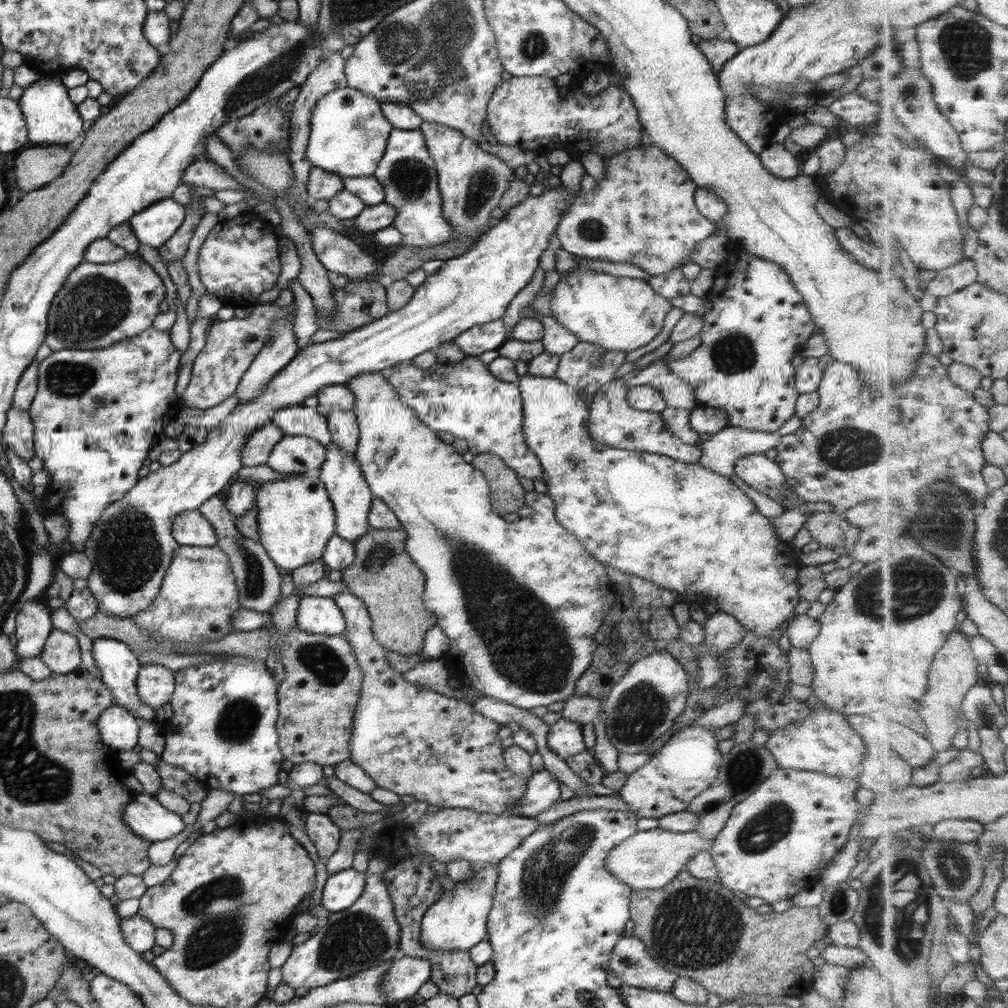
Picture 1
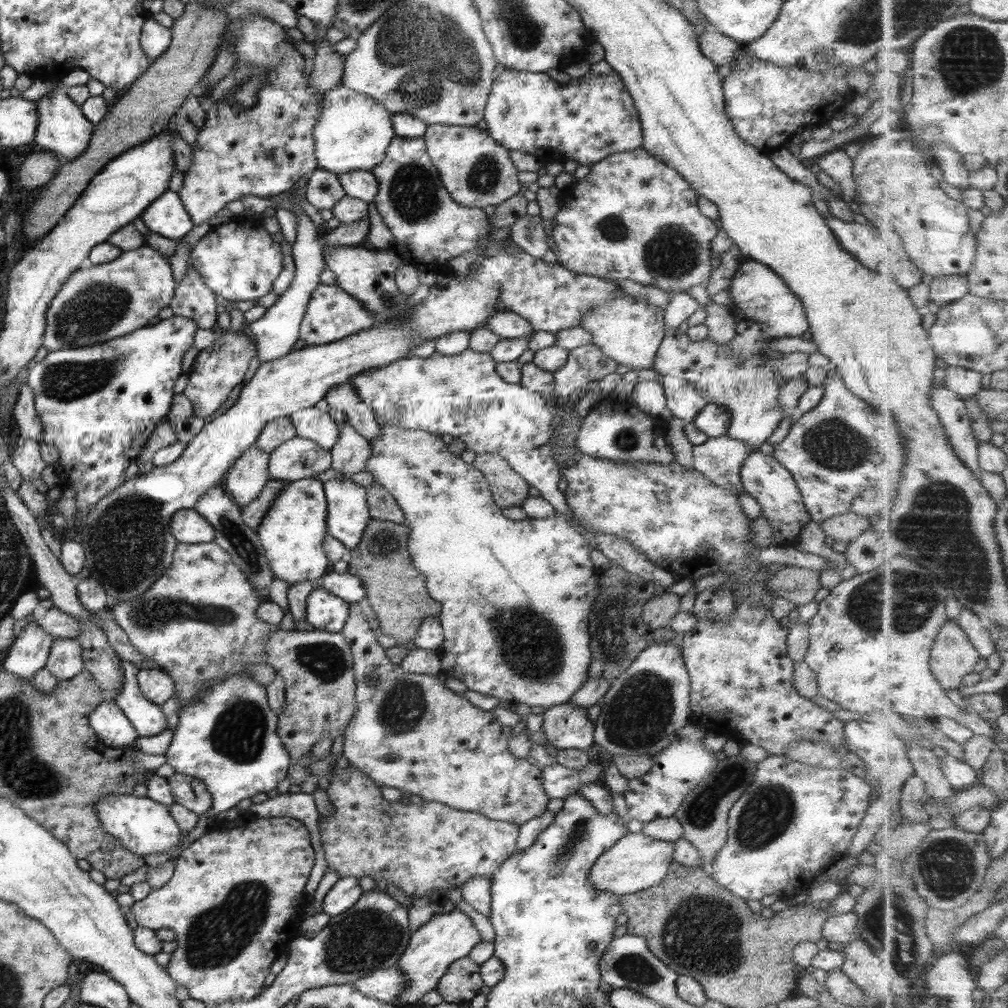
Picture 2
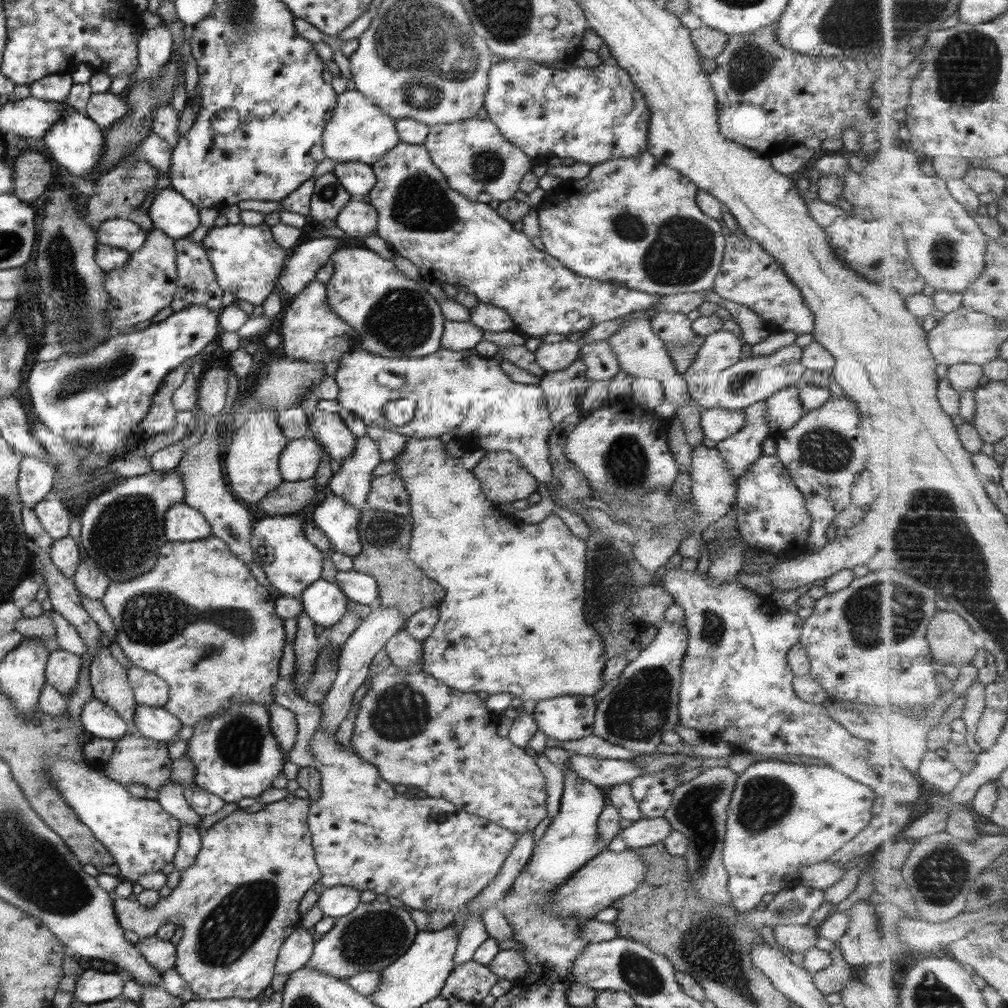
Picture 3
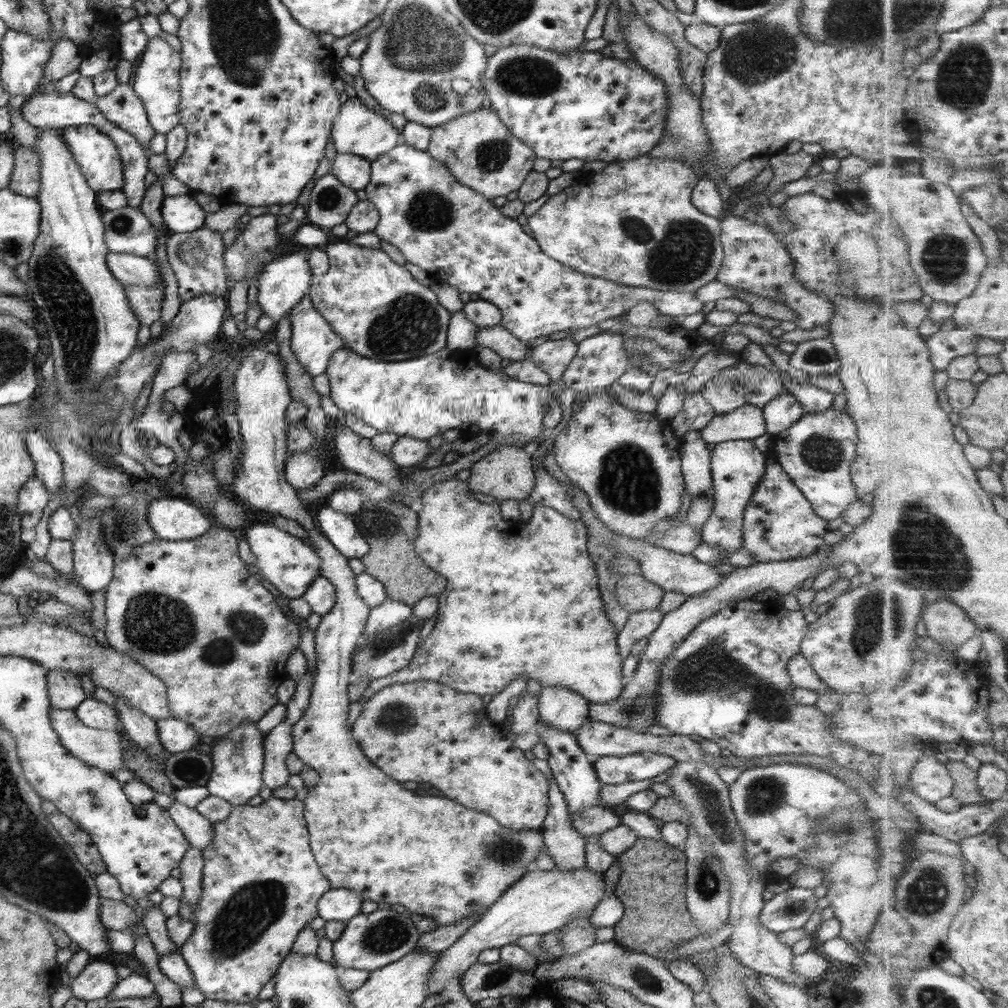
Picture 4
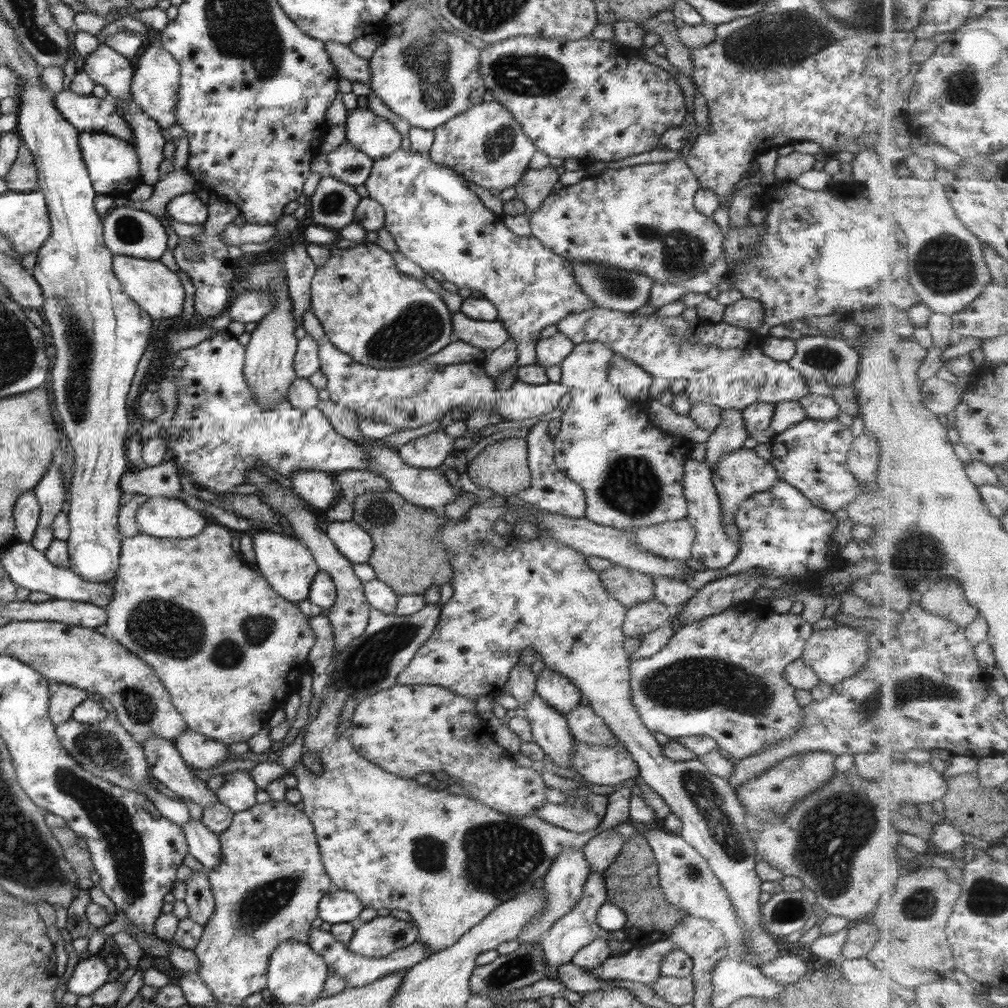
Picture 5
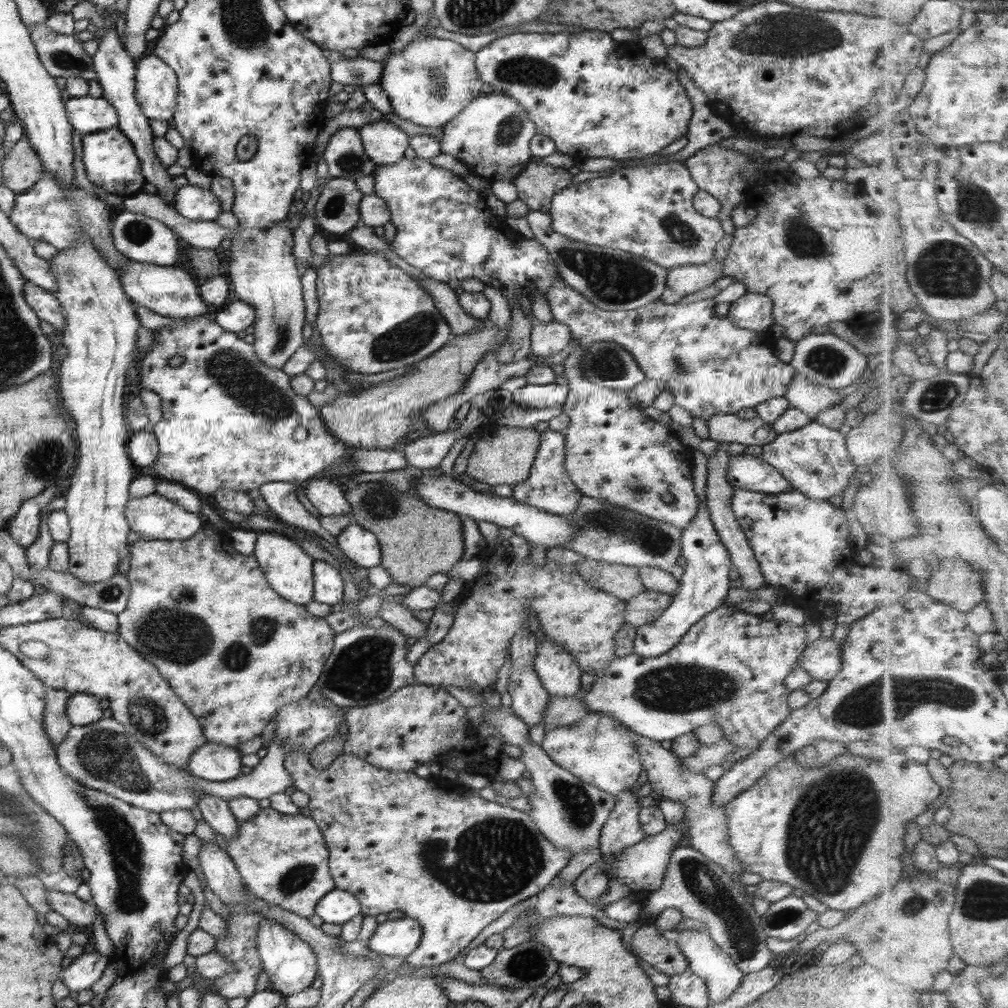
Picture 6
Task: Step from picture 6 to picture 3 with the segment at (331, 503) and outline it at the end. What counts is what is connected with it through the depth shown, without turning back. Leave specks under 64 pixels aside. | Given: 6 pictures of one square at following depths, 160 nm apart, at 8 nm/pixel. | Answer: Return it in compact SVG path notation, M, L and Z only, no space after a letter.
M305 436L288 440L279 453L277 466L283 481L297 482L312 478L322 461L322 450Z

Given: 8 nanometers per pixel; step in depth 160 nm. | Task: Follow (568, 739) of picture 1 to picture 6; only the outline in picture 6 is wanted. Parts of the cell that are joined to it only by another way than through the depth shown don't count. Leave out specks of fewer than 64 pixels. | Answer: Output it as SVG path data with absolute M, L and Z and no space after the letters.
M544 640L538 645L532 671L550 697L575 697L581 690L581 672L577 663L562 646L554 642Z

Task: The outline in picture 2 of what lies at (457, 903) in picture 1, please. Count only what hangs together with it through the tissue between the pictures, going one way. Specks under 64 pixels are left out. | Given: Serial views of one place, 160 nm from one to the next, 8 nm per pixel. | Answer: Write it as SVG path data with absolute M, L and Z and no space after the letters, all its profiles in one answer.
M458 908L437 912L433 917L420 923L417 930L412 931L406 949L395 964L402 970L406 985L393 1005L398 1007L403 1004L413 1004L419 1000L421 994L433 990L449 963L467 956L479 941L479 932L471 923L471 919Z

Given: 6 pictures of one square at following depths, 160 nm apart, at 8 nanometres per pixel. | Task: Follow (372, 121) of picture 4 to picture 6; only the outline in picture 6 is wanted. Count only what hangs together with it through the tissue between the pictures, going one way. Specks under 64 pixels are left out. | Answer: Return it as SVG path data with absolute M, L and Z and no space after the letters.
M381 118L357 128L364 153L376 165L390 165L403 157L410 135Z

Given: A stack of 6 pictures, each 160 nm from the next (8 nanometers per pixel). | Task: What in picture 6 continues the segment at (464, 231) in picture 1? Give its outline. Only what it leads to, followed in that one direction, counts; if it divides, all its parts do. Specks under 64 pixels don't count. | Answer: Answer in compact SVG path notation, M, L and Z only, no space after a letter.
M480 94L457 116L440 126L440 153L457 158L469 172L490 182L509 182L531 162L529 141L535 136L527 113L506 94Z

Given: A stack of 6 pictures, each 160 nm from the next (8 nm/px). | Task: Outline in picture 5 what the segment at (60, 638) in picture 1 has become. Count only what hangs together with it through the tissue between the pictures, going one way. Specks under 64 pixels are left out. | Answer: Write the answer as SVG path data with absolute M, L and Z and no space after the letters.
M48 681L48 717L54 726L71 719L73 709L88 697L87 692L58 682Z

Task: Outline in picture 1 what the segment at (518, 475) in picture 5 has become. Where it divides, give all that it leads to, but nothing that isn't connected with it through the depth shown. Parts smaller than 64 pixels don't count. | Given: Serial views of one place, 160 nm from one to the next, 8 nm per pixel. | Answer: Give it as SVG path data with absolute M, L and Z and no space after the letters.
M491 453L474 455L471 464L485 477L492 510L498 516L517 512L524 505L524 488L516 474L498 456Z

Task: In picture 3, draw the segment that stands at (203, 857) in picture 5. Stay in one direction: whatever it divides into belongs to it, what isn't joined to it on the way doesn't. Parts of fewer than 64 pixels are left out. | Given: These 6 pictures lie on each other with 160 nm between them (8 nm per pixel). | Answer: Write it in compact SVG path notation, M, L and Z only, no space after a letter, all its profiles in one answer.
M171 782L161 785L157 790L156 802L159 807L173 816L178 822L187 823L197 828L197 822L201 817L189 808L189 804L183 797L181 786Z

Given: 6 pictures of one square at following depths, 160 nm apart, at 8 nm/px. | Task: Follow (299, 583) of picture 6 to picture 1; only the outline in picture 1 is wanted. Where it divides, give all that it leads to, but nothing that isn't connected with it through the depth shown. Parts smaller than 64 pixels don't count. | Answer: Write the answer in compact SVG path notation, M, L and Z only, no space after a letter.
M316 473L285 475L258 484L254 492L258 543L279 568L292 571L321 558L329 537L334 536L335 513L325 485Z

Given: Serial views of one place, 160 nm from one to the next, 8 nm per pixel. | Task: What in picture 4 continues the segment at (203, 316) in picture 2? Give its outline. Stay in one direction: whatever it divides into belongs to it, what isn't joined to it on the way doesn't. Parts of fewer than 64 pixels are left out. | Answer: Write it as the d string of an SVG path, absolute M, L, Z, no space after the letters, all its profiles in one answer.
M202 226L193 232L172 233L165 241L167 261L177 284L177 297L180 303L202 295L223 297L228 295L227 276L223 269L223 250L221 233Z

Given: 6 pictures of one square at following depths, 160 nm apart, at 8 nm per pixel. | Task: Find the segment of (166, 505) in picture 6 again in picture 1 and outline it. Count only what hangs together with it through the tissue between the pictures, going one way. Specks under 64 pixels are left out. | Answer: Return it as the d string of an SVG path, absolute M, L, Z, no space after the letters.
M183 511L173 520L171 535L181 546L216 546L211 523L199 511Z

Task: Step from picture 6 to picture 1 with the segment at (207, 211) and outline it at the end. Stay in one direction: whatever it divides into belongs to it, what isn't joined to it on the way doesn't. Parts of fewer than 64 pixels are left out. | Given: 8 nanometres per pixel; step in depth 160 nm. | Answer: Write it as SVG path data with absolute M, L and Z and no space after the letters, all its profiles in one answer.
M169 197L145 207L126 221L138 244L159 249L182 225L184 213L184 207Z

